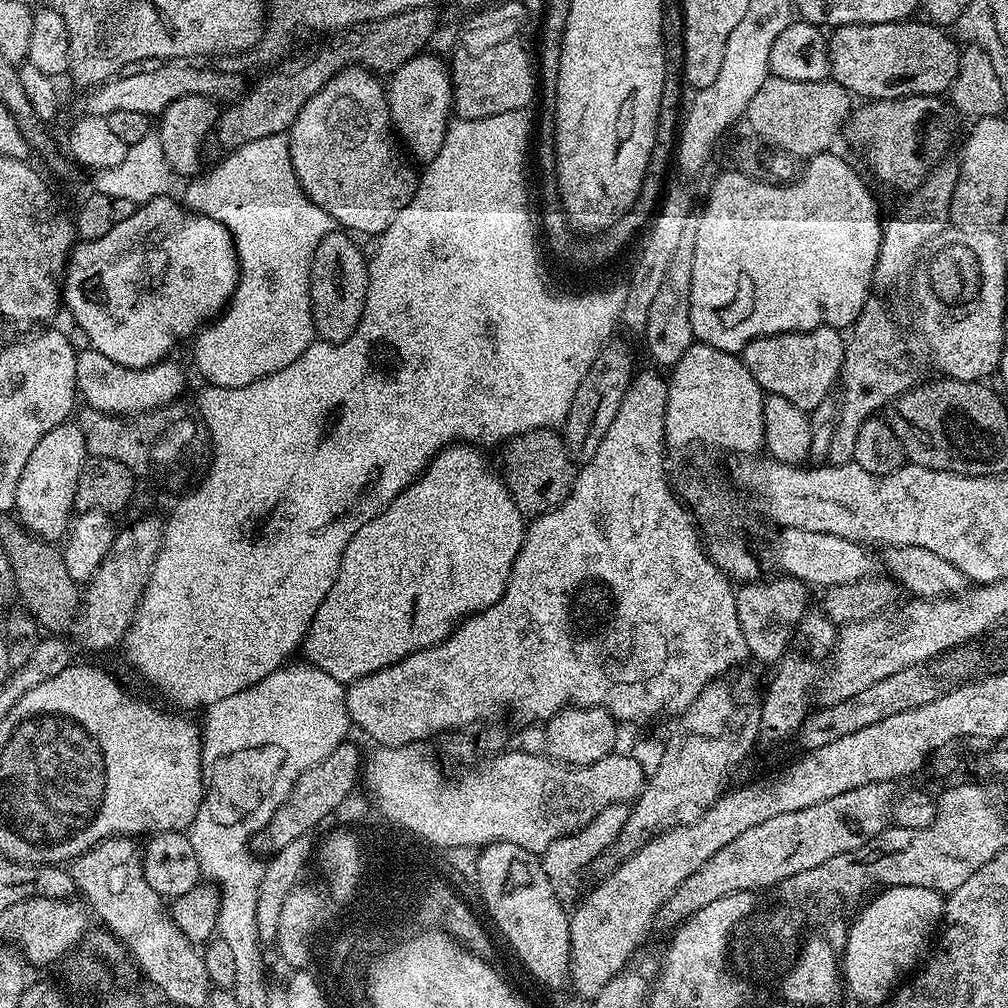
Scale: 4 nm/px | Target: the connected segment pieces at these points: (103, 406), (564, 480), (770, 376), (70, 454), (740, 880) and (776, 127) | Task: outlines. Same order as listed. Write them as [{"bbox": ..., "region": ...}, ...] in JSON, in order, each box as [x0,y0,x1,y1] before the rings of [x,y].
[{"bbox":[75,351,184,418],"region":[[[85,351],[75,360],[77,385],[82,389],[82,396],[94,410],[105,412],[108,416],[136,418],[155,408],[165,408],[167,404],[177,403],[184,392],[184,372],[176,364],[161,362],[148,368],[127,368],[110,362],[101,352]]]},{"bbox":[502,429,574,516],"region":[[[532,429],[513,437],[503,448],[502,478],[521,515],[537,516],[561,504],[571,489],[574,467],[565,440],[555,429]]]},{"bbox":[742,326,845,413],"region":[[[827,326],[809,332],[783,332],[752,340],[745,346],[742,359],[746,370],[750,370],[754,382],[758,382],[763,392],[786,398],[786,402],[794,402],[798,410],[810,413],[818,402],[833,395],[840,379],[845,343],[845,337],[837,329]]]},{"bbox":[14,422,89,542],"region":[[[65,422],[42,434],[38,446],[34,446],[30,458],[26,458],[26,466],[22,466],[22,478],[18,478],[14,509],[19,523],[33,536],[38,536],[45,542],[60,542],[65,539],[74,519],[74,494],[78,490],[78,474],[82,474],[89,456],[84,429],[79,423]]]},{"bbox":[659,780,898,930],"region":[[[879,780],[876,784],[858,786],[854,790],[846,790],[846,794],[838,794],[835,798],[826,798],[826,802],[818,802],[818,806],[806,806],[806,810],[794,810],[790,814],[778,814],[774,818],[766,818],[766,822],[758,822],[758,826],[750,826],[750,830],[738,834],[734,842],[722,846],[714,858],[707,860],[703,866],[686,882],[674,890],[672,897],[660,907],[659,923],[664,923],[668,930],[689,920],[702,906],[722,898],[722,894],[735,892],[759,893],[760,888],[775,889],[786,878],[794,874],[802,874],[802,870],[814,870],[814,866],[822,866],[822,862],[830,862],[830,858],[838,858],[838,854],[846,854],[850,850],[858,850],[866,846],[878,834],[890,827],[894,816],[894,805],[898,799],[897,785],[891,780]]]},{"bbox":[746,75,853,158],"region":[[[769,75],[759,87],[758,94],[751,98],[746,121],[763,143],[786,150],[797,158],[811,158],[833,147],[836,135],[839,132],[841,135],[853,108],[852,93],[847,92],[837,80],[794,82],[790,78]]]}]

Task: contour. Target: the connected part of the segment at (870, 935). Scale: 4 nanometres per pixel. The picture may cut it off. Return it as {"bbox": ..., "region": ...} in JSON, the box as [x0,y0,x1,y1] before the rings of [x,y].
{"bbox":[842,886,944,1006],"region":[[[898,886],[875,893],[859,909],[860,917],[851,921],[842,955],[842,980],[858,1003],[879,1006],[921,963],[941,927],[944,901],[941,893],[922,886]]]}

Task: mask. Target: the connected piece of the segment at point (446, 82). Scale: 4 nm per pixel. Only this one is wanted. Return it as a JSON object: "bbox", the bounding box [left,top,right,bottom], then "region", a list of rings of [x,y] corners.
{"bbox":[386,54,453,162],"region":[[[421,54],[407,60],[397,72],[391,73],[389,80],[392,81],[387,81],[386,91],[395,135],[413,157],[416,155],[421,162],[433,160],[442,150],[453,115],[449,65],[439,55]]]}

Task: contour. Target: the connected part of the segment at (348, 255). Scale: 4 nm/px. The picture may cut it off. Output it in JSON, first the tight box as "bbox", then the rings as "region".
{"bbox":[310,230,368,344],"region":[[[333,230],[314,250],[310,270],[312,326],[315,335],[331,344],[349,340],[359,326],[368,293],[368,260],[360,253],[353,237],[344,230]]]}

